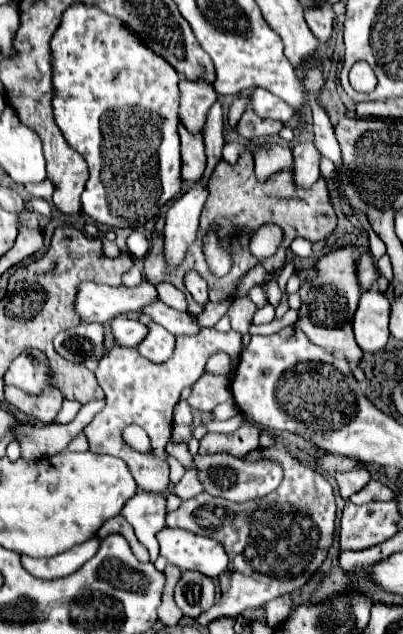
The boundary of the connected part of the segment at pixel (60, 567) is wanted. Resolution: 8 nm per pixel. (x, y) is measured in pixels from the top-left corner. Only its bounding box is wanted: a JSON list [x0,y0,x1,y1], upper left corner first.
[22,536,100,578]

